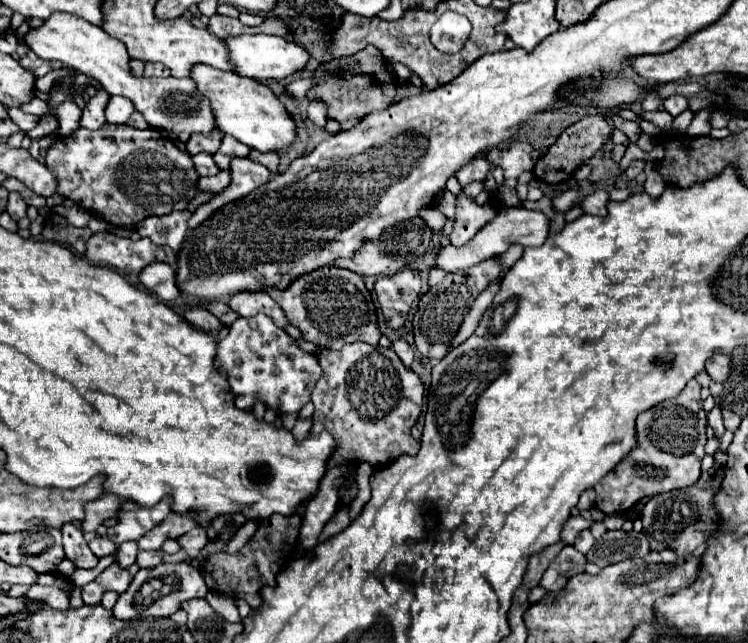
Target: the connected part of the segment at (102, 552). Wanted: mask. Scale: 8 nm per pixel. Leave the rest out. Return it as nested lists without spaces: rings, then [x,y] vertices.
[[[98,535],[96,539],[90,541],[90,549],[96,557],[106,557],[106,555],[112,555],[116,551],[116,545],[106,535]]]

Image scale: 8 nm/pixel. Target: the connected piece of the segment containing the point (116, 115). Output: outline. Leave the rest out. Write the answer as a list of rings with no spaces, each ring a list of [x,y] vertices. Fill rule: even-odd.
[[[110,97],[110,103],[106,107],[106,121],[108,123],[126,123],[134,113],[132,101],[126,97]]]

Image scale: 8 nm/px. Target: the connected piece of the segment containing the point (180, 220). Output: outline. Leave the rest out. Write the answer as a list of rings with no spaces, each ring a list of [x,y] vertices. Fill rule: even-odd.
[[[172,211],[160,217],[146,217],[136,225],[136,231],[154,245],[168,245],[172,251],[178,251],[188,231],[190,215],[190,211]]]

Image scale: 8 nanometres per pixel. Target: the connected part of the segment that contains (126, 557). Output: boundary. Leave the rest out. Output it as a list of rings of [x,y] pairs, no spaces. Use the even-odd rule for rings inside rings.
[[[128,541],[128,543],[118,547],[116,561],[120,563],[120,567],[130,567],[136,561],[136,555],[138,555],[138,543],[136,541]]]

